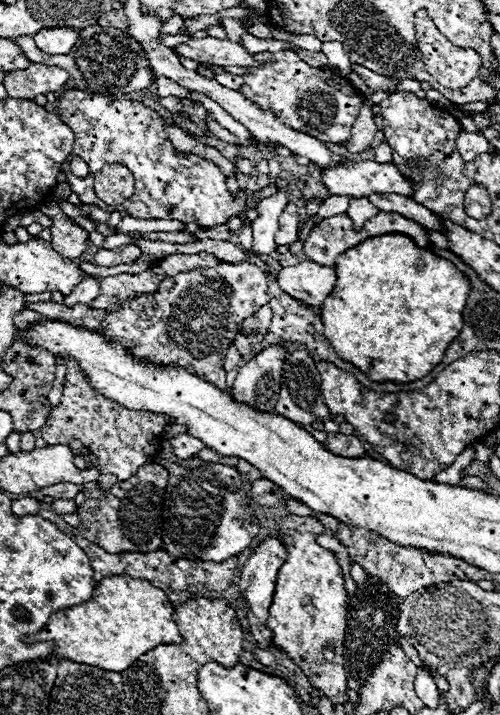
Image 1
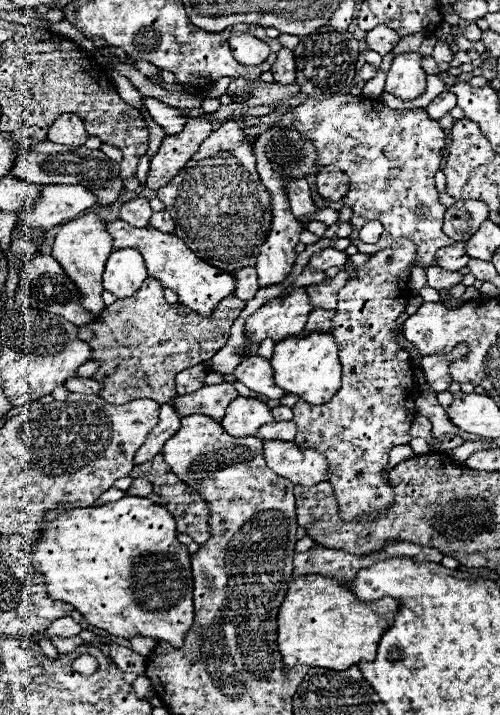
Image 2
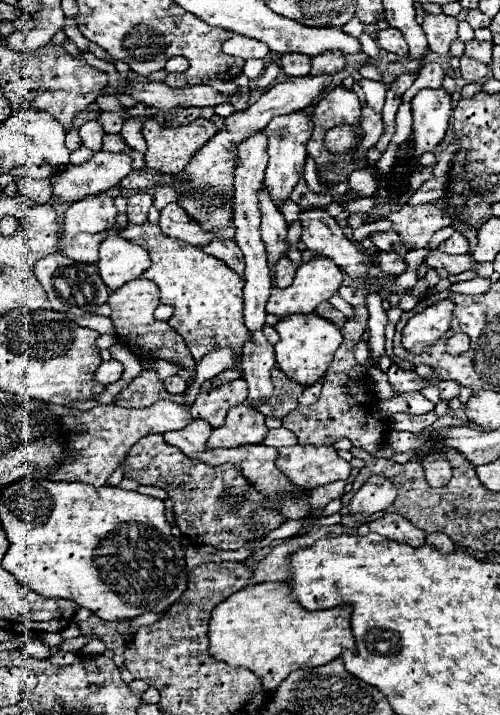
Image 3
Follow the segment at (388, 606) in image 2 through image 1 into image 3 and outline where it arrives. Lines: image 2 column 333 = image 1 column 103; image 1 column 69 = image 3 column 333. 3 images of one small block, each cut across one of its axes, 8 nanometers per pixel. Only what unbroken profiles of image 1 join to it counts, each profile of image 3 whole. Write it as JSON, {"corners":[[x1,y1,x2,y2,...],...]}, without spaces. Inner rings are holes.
{"corners":[[264,582,242,588,228,596,228,600,220,602,212,610,212,620,208,624,208,652,218,660,230,666,246,666,250,668,264,684,266,692,274,692,286,676,298,668,314,668,328,664,330,660,338,658,342,650,354,650,356,642,350,630,350,606,334,606,330,610,308,612,296,602,290,600,288,584,286,582]]}

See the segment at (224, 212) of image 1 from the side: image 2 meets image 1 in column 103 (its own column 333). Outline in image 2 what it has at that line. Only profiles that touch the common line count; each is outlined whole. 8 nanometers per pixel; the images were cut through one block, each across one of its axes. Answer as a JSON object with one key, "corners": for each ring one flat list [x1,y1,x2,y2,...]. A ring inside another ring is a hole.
{"corners":[[340,94,340,96,322,98,322,100,320,100,320,98,306,100,304,104,292,108,290,112,286,112,286,114,282,116,282,120,278,122,278,126,284,126,284,128,298,128,298,132,302,132,302,136,306,136,308,140,314,142,316,152,318,152,318,160,316,160,318,166,336,166,338,170,342,170,342,172,348,176,348,180,350,180,350,190,348,190,348,194,346,194,342,200,330,202,330,200,326,200,326,198,322,198,322,196,314,196,314,202,318,204,318,208,330,206,330,208,334,208,334,210,340,210,344,204,350,204,350,206,352,206,354,214,352,214,352,220,350,220,350,222,352,222,352,226,354,226,356,232,352,232,350,240,352,240,352,244,356,244,356,246,360,248,362,254,376,254,376,252,380,252,380,250,384,250,384,248,390,248,390,246,394,244,394,240,398,240,398,238,410,238,410,240,416,244,416,250,418,250,418,254,416,254,416,266,424,266,424,268,426,268,426,266,434,264,434,254,436,254,436,250,450,244,450,238,442,232,442,212,446,212,446,206,442,206,442,204,438,202,438,190,434,188,434,174,438,172,438,168,440,168,440,164,442,164,442,156,444,156,442,152,444,152,444,144,446,144,446,134,444,134,444,130,440,128,438,120,432,120,424,108,416,108,416,110,392,110,392,108,388,108,386,104,382,104,382,100,376,100,376,98],[370,220,378,220,378,222,384,226,384,232,382,232,382,236,380,236,378,242,374,242,374,244,364,244,364,242,358,238,358,230,360,230,366,222,370,222]]}

